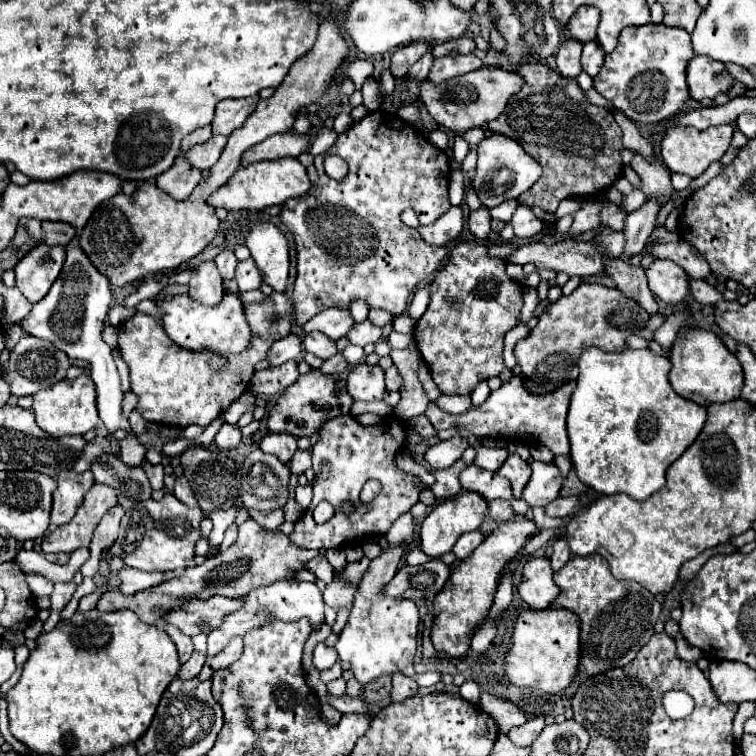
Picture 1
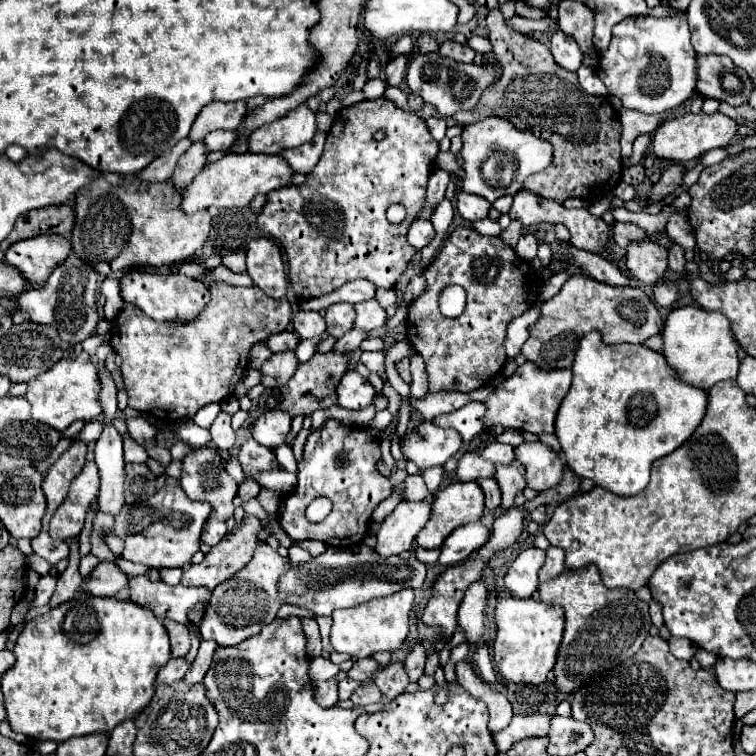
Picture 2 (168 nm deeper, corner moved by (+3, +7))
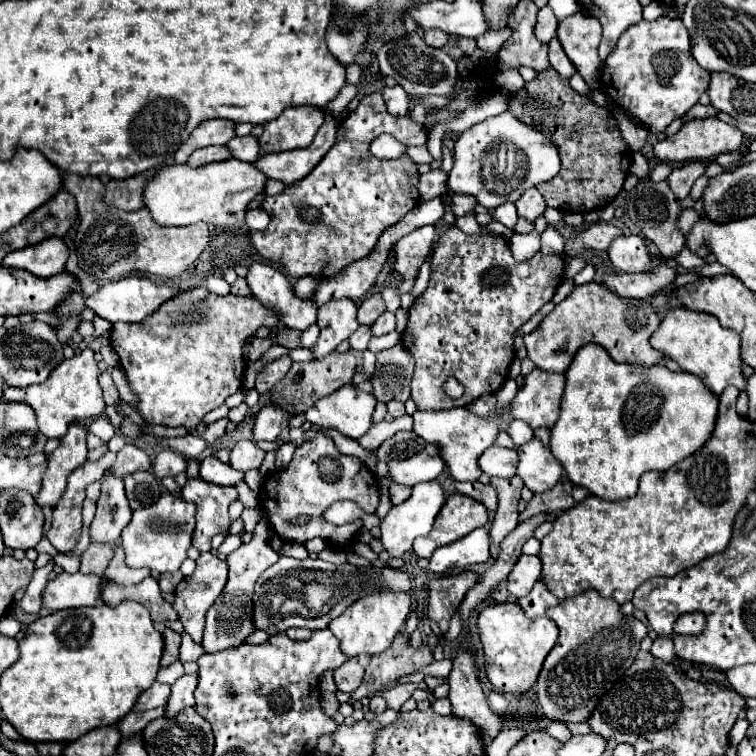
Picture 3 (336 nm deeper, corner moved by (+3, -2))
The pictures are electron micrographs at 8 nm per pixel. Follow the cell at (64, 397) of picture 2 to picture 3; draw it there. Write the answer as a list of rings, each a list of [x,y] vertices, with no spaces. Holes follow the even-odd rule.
[[[87,347],[79,355],[73,355],[71,359],[65,359],[63,363],[59,363],[59,367],[51,371],[45,383],[27,387],[25,403],[29,403],[35,409],[39,431],[47,437],[61,439],[67,433],[67,427],[71,423],[75,421],[83,423],[87,419],[97,419],[105,409],[103,393],[101,393],[97,377],[99,377],[99,367],[95,361],[95,353]]]

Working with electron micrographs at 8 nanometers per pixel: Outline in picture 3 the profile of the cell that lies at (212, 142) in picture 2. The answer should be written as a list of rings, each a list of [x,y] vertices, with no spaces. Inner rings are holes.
[[[247,135],[247,137],[233,137],[227,147],[231,149],[233,157],[239,159],[239,161],[257,161],[261,155],[263,155],[263,149],[259,147],[259,139],[253,137],[253,135]]]

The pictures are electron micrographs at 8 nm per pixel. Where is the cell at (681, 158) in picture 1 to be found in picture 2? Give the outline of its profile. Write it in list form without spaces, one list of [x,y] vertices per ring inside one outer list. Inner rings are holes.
[[[687,112],[679,118],[671,118],[671,120],[665,120],[659,124],[659,128],[653,134],[653,152],[657,158],[685,164],[685,162],[699,158],[703,152],[707,152],[711,148],[725,148],[733,140],[735,134],[737,134],[737,122],[721,112],[715,112],[715,114]]]

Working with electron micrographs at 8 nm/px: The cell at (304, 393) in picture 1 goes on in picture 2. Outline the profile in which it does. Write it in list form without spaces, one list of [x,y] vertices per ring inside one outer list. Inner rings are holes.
[[[339,352],[315,354],[311,360],[297,366],[297,372],[291,376],[291,380],[285,386],[273,390],[271,398],[267,400],[267,408],[289,412],[293,418],[311,416],[319,408],[331,408],[331,406],[335,406],[337,384],[343,378],[343,374],[347,372],[347,368],[349,368],[349,358],[345,354],[339,354]]]

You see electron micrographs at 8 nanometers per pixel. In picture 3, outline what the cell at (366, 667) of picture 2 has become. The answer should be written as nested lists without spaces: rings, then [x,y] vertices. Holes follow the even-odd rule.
[[[357,657],[347,659],[341,667],[337,667],[333,671],[333,679],[335,679],[337,689],[345,691],[345,693],[355,691],[357,685],[363,681],[363,675],[365,675],[365,669],[363,669],[363,665],[359,663]]]

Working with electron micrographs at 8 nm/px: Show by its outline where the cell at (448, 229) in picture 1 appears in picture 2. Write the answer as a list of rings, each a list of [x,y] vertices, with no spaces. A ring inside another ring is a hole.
[[[417,218],[411,228],[409,228],[409,234],[407,234],[407,240],[413,248],[421,250],[423,246],[427,246],[431,240],[435,238],[435,228],[431,224],[431,220],[421,220]]]

